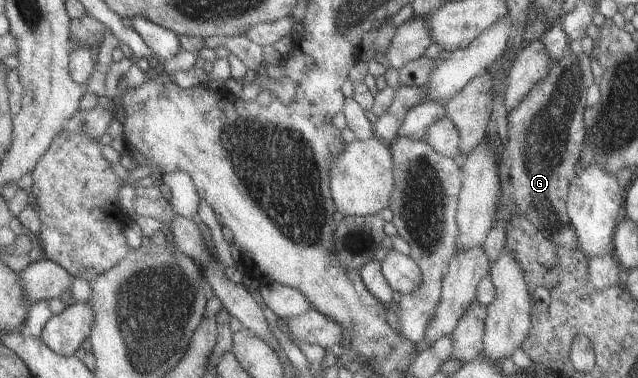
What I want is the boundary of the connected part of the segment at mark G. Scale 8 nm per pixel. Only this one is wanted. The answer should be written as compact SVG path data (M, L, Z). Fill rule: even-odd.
M567 47L549 74L510 112L507 142L498 164L502 204L496 208L495 226L508 226L514 217L520 217L555 245L578 248L576 230L567 216L564 200L585 142L586 98L593 83L590 58L585 53L574 54Z

